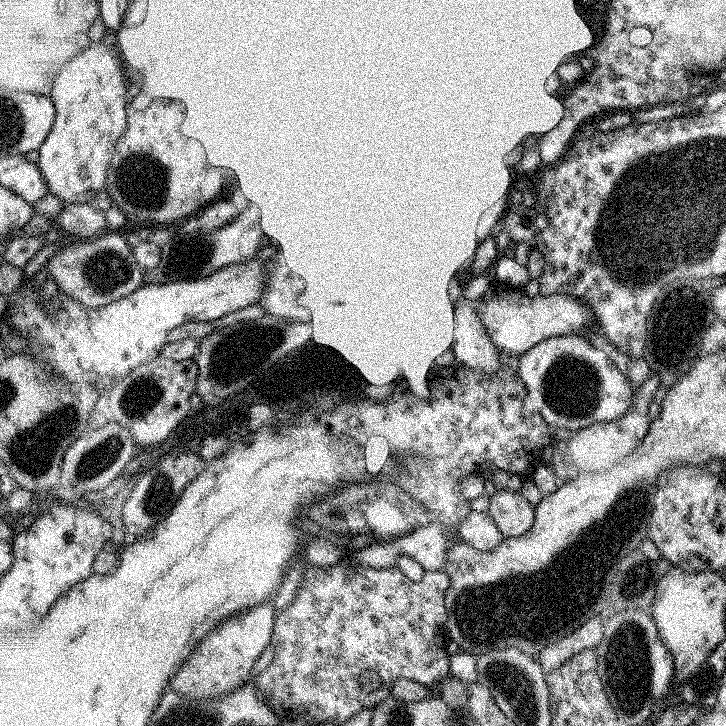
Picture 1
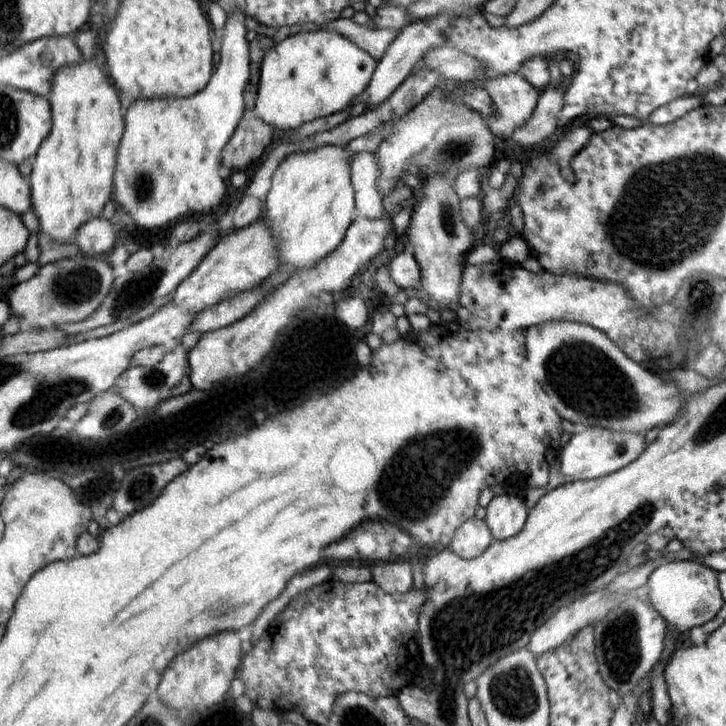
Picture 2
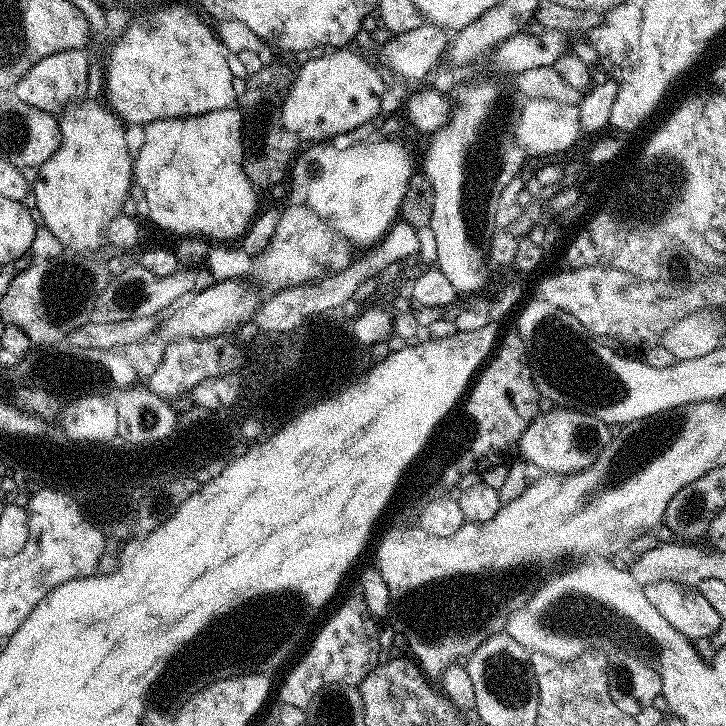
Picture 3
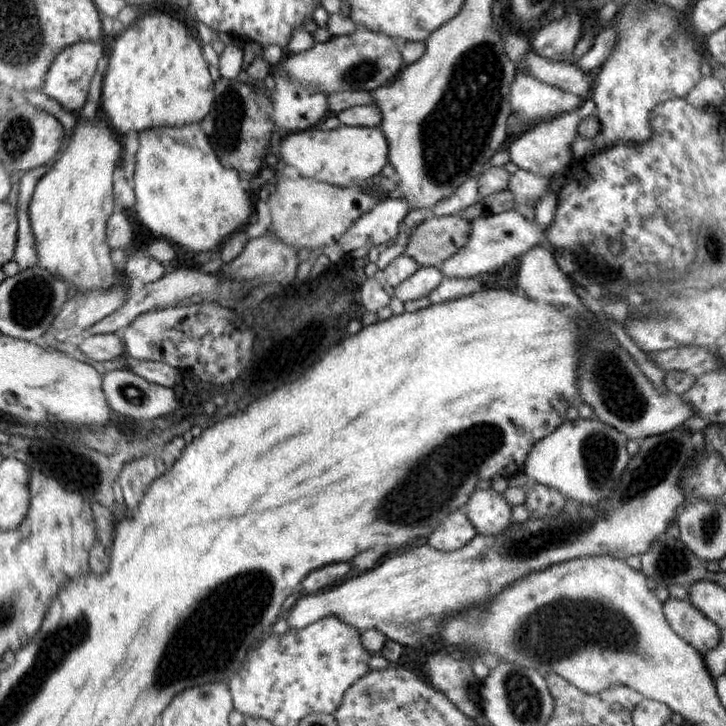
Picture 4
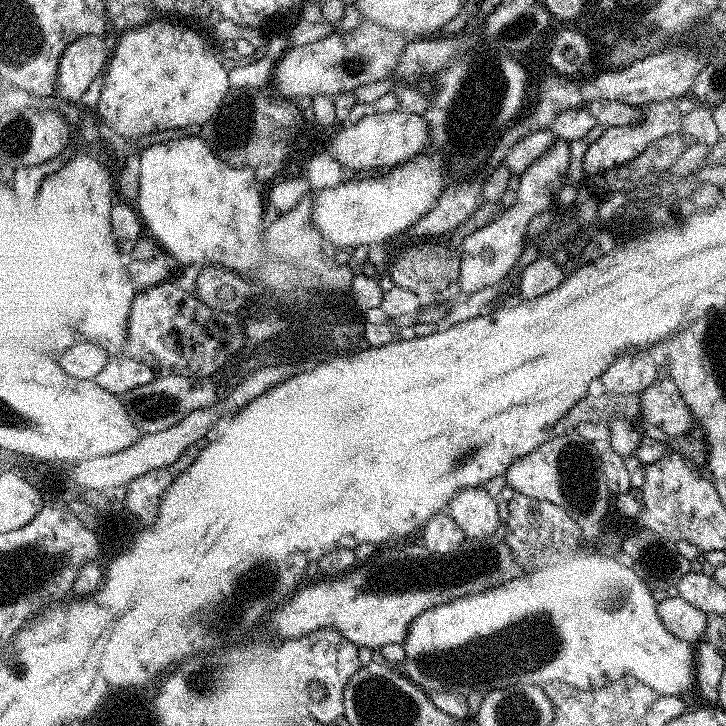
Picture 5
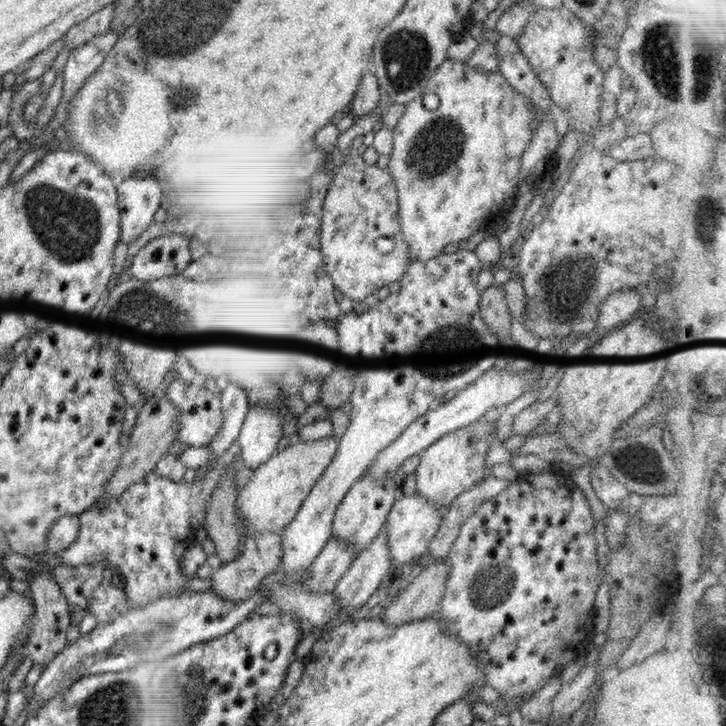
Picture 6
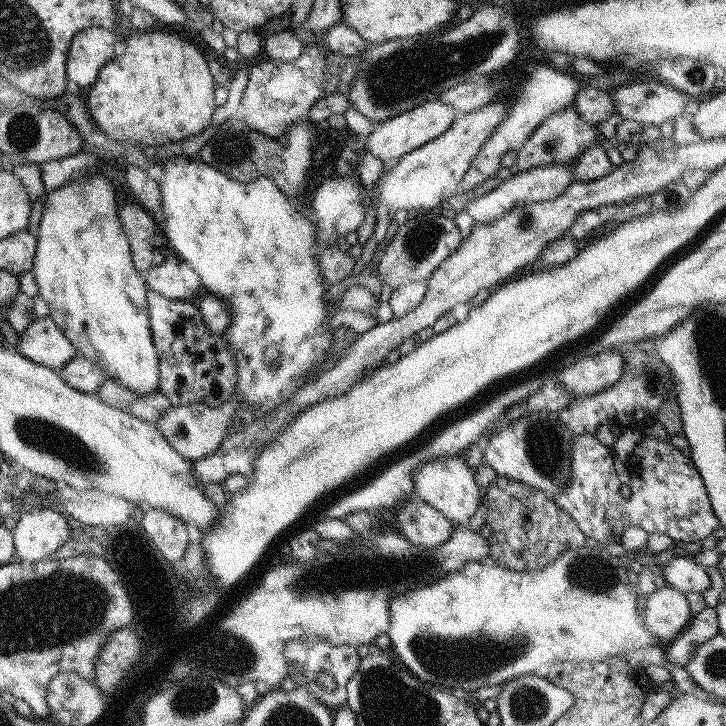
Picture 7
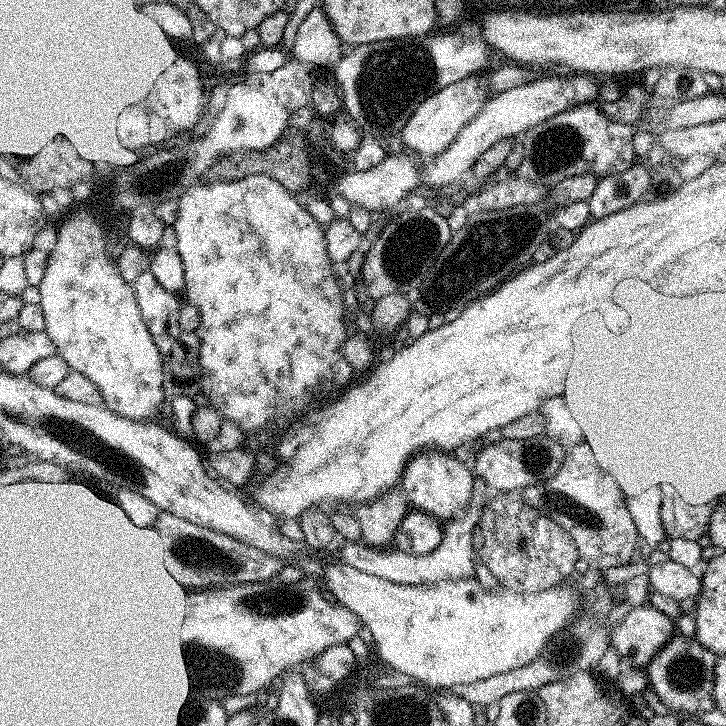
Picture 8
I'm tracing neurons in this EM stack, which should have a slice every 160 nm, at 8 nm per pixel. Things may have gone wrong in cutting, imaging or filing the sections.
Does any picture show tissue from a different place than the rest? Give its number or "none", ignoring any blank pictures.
6

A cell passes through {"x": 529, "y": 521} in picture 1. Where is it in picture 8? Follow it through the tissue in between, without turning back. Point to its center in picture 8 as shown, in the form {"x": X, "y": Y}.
{"x": 436, "y": 482}

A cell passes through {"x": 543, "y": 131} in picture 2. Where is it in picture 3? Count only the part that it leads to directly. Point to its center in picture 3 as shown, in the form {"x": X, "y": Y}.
{"x": 595, "y": 110}

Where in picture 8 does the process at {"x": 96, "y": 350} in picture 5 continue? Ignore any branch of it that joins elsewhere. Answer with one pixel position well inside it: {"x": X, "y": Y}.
{"x": 48, "y": 372}

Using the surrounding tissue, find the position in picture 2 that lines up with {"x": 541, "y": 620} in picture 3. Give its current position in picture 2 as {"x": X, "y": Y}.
{"x": 548, "y": 625}

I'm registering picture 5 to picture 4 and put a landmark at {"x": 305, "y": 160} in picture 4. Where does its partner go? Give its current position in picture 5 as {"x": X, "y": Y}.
{"x": 320, "y": 160}

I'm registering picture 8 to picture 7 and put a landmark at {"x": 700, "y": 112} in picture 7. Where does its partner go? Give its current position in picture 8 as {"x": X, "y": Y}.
{"x": 701, "y": 116}

